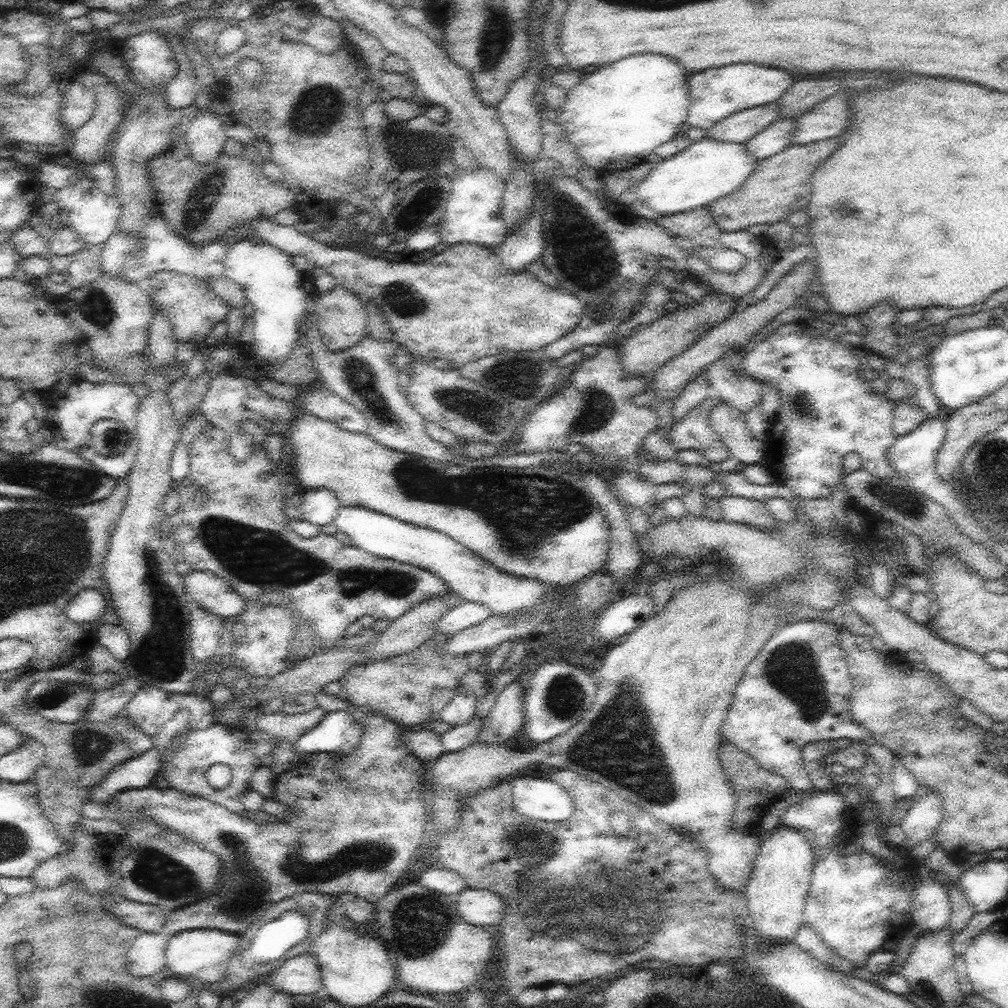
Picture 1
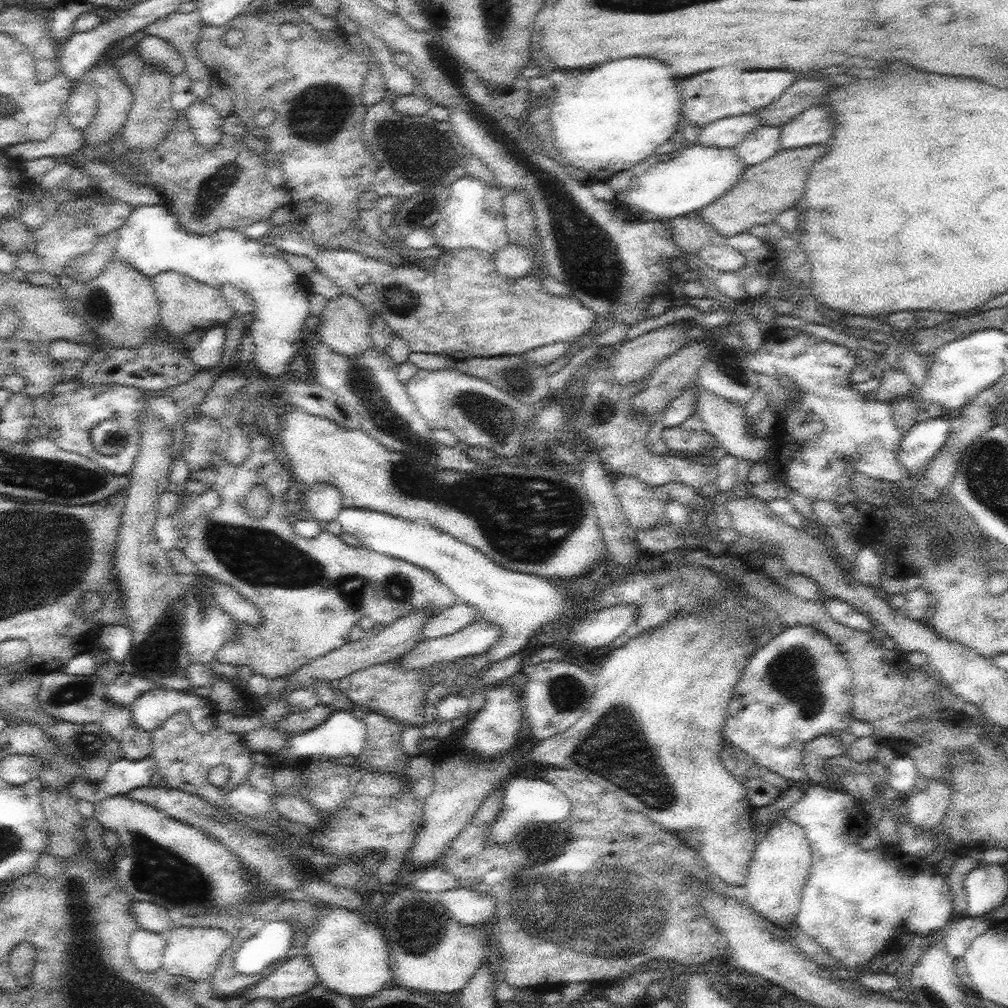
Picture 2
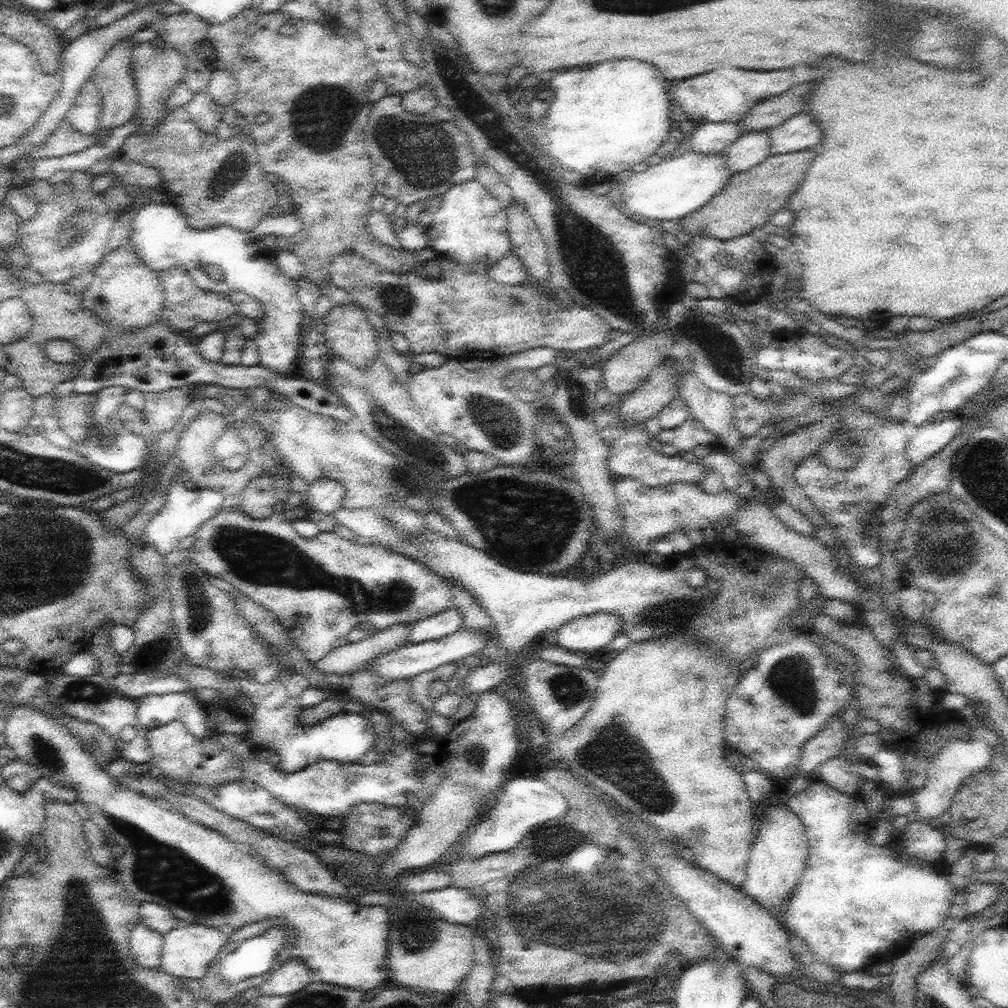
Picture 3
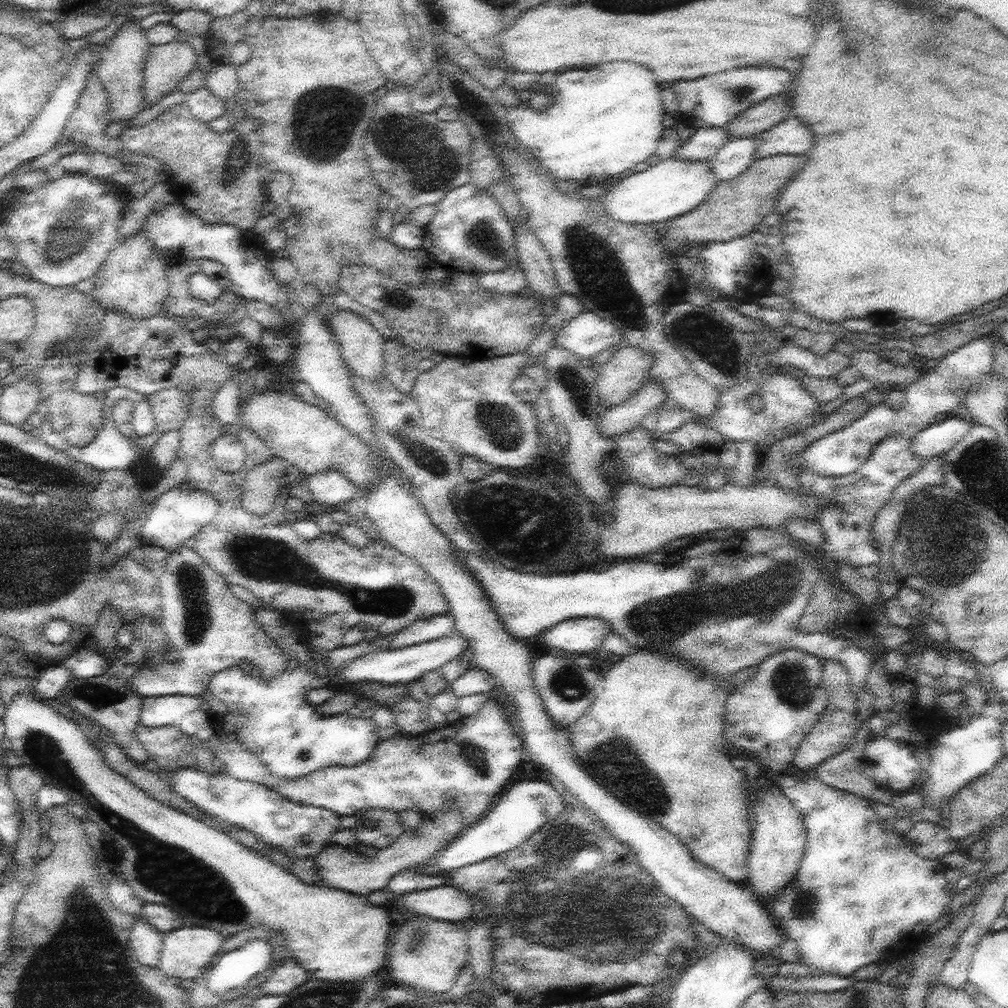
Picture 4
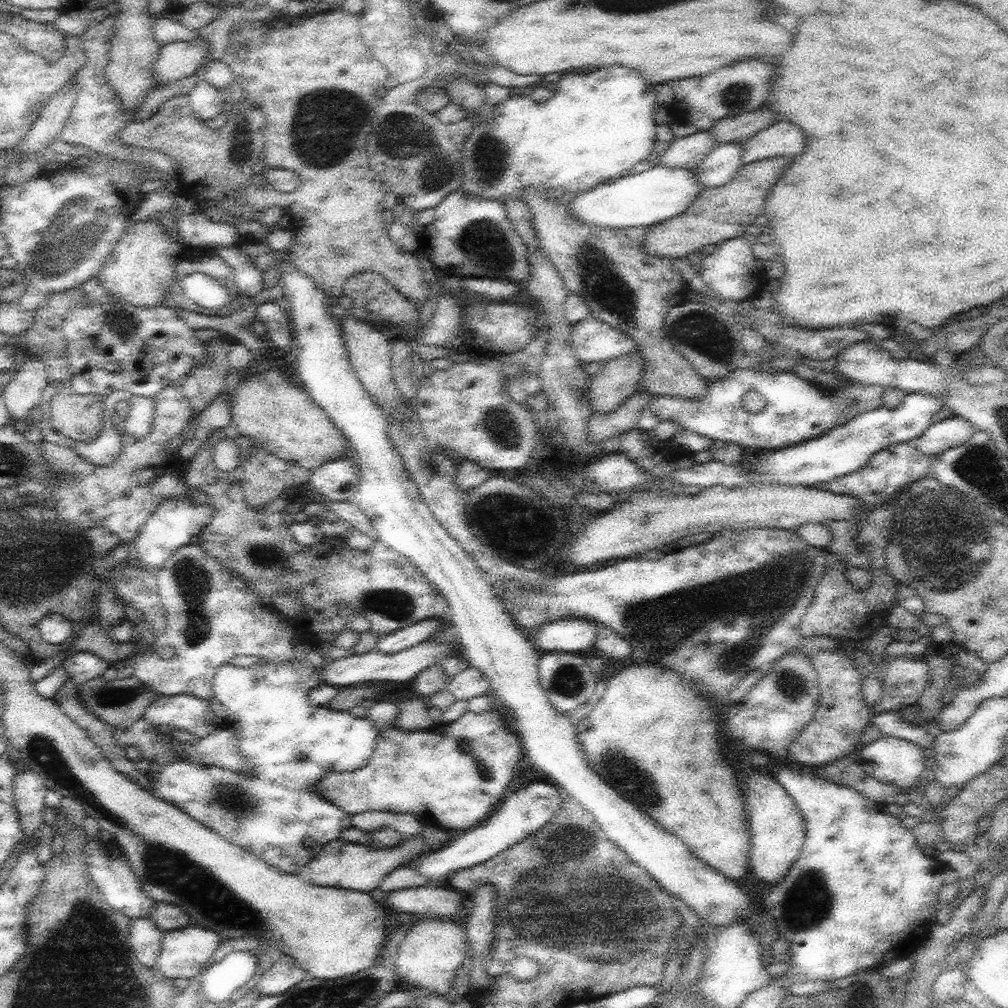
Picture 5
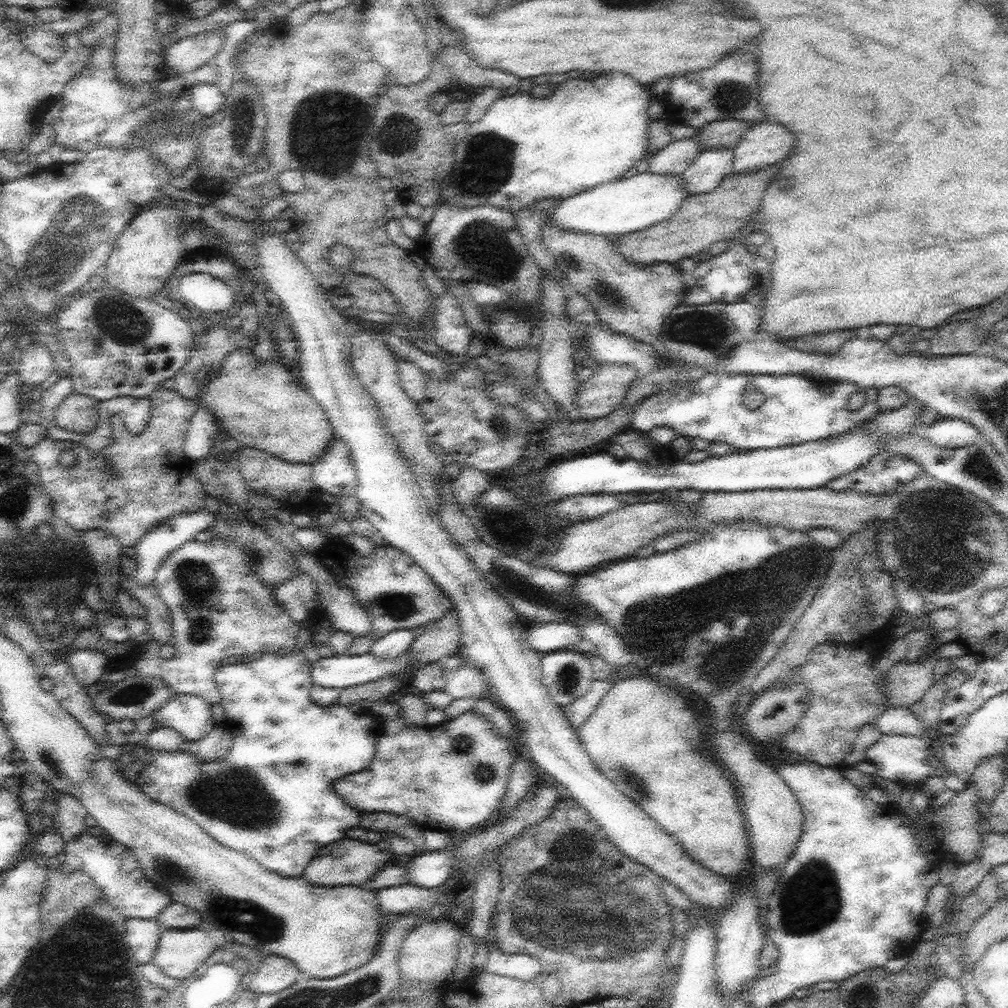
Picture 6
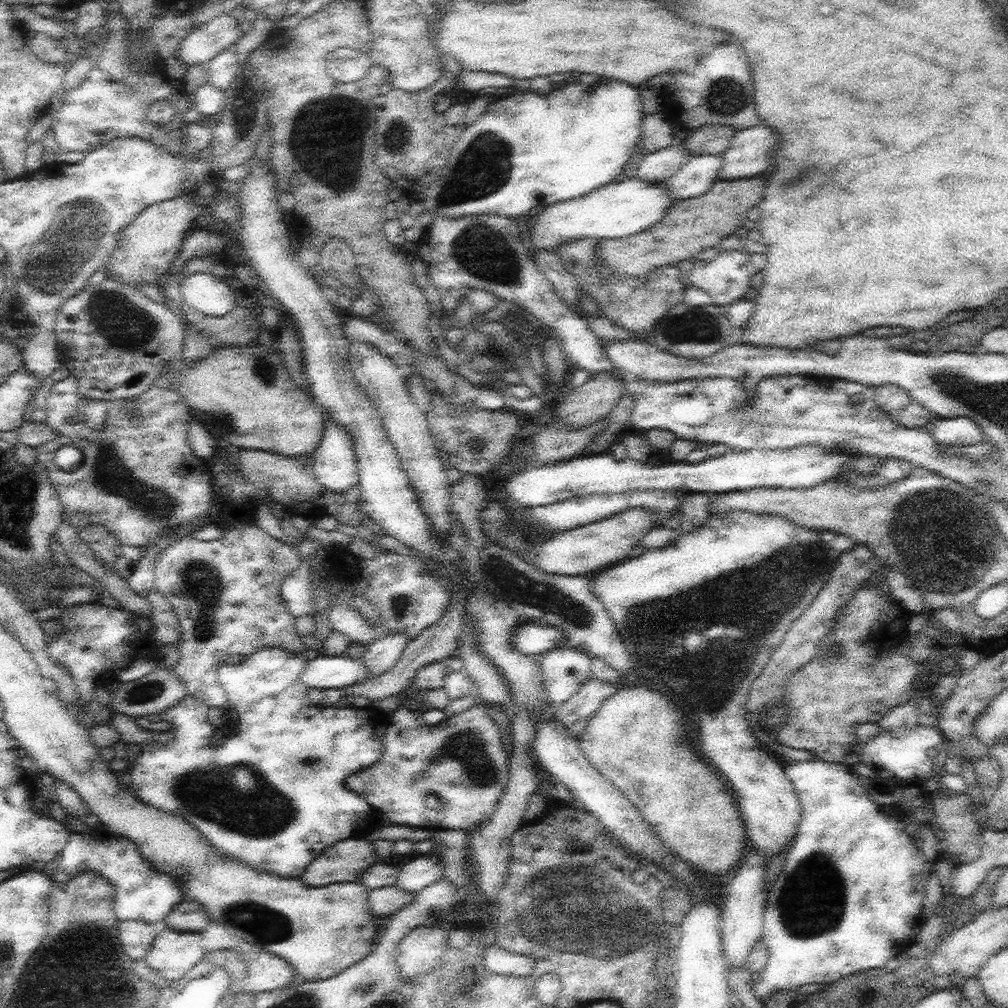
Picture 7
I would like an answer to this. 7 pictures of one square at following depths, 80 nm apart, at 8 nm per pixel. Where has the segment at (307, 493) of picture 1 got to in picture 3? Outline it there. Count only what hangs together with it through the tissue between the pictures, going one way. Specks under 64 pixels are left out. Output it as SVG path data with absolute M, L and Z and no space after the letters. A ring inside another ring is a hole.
M319 478L310 485L307 508L334 516L343 505L346 487L333 478Z

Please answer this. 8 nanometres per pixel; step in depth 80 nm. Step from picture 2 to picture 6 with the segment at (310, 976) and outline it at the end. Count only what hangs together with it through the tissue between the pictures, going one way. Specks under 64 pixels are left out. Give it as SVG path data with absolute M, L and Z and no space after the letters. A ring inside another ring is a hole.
M269 953L263 958L258 970L252 972L254 980L249 989L254 990L258 995L281 992L297 981L300 971L294 961Z

